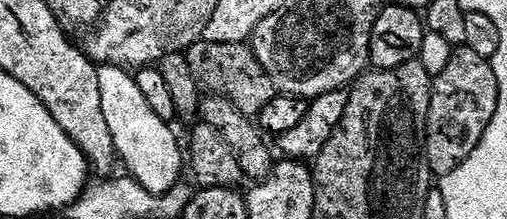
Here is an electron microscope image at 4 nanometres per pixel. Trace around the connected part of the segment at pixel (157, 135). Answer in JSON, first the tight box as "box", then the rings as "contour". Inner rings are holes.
{"box":[98,64,183,196],"contour":[[[114,64],[98,67],[99,94],[103,97],[103,118],[107,118],[107,130],[111,130],[111,138],[115,142],[120,163],[125,163],[124,171],[137,180],[139,186],[155,196],[163,195],[171,190],[182,179],[183,148],[177,145],[177,136],[172,132],[170,125],[151,106],[147,106],[147,98],[139,91],[136,79],[126,69],[116,68]]]}

